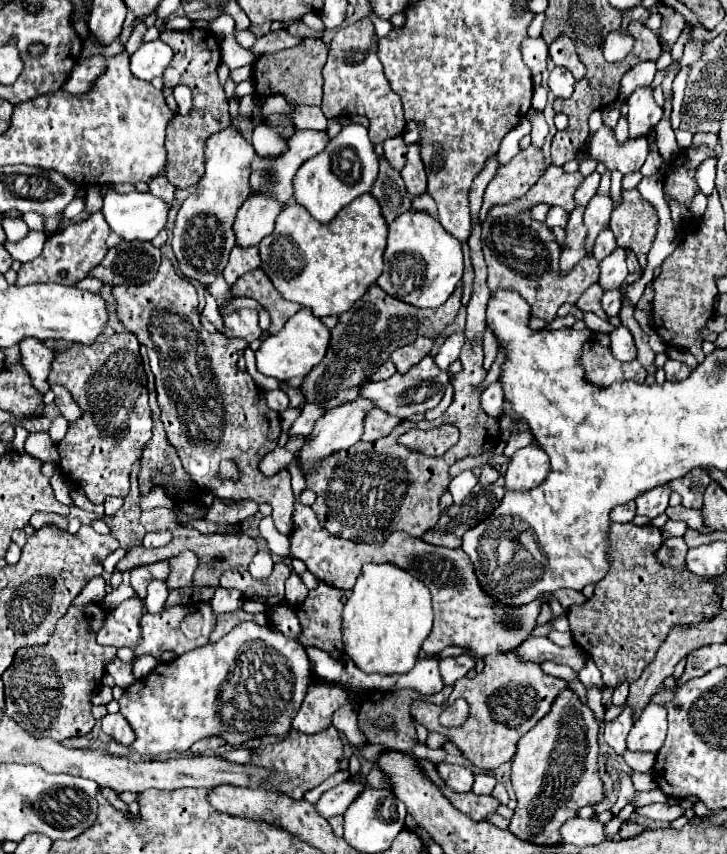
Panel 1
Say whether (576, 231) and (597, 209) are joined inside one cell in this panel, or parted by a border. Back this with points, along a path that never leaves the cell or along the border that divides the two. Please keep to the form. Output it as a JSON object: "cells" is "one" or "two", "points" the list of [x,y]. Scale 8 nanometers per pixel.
{"cells":"two","points":[[585,207],[583,221],[586,225],[586,228],[588,229],[588,237],[586,240],[587,255]]}

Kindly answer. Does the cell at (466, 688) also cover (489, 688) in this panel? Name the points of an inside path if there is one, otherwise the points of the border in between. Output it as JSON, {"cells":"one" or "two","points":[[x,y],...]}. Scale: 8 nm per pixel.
{"cells":"one","points":[[477,685]]}

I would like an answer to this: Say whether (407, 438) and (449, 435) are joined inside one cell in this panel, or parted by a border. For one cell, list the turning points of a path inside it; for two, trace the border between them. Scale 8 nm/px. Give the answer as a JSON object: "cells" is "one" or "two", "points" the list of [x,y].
{"cells":"one","points":[[418,445]]}

